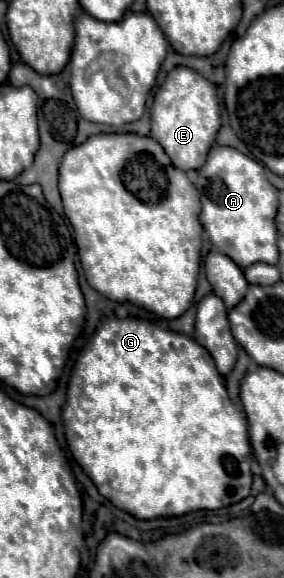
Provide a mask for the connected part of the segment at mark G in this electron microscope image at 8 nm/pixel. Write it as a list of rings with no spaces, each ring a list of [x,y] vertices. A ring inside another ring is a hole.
[[[106,318],[106,320],[102,320],[102,324],[98,326],[90,344],[82,350],[82,354],[72,370],[72,376],[68,382],[68,398],[66,398],[66,406],[62,410],[62,420],[64,420],[64,434],[66,434],[68,448],[70,448],[72,456],[76,458],[76,462],[82,466],[82,470],[96,484],[98,492],[104,498],[108,498],[114,506],[122,508],[124,512],[128,512],[140,520],[182,516],[182,514],[196,512],[196,510],[216,510],[216,508],[236,504],[236,502],[244,500],[246,496],[250,496],[252,448],[250,448],[250,438],[248,438],[246,414],[240,412],[228,398],[228,392],[224,386],[224,376],[218,374],[208,350],[186,334],[164,330],[164,328],[156,326],[154,322],[138,320],[138,318],[126,318],[126,320]]]

